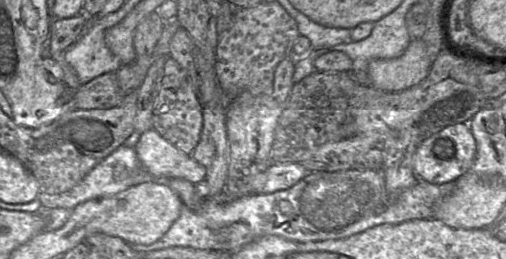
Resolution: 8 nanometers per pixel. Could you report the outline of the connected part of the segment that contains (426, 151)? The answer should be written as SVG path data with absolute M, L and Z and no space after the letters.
M469 123L449 125L421 142L413 155L413 170L419 180L432 184L448 183L455 181L470 169L476 153L477 145Z

